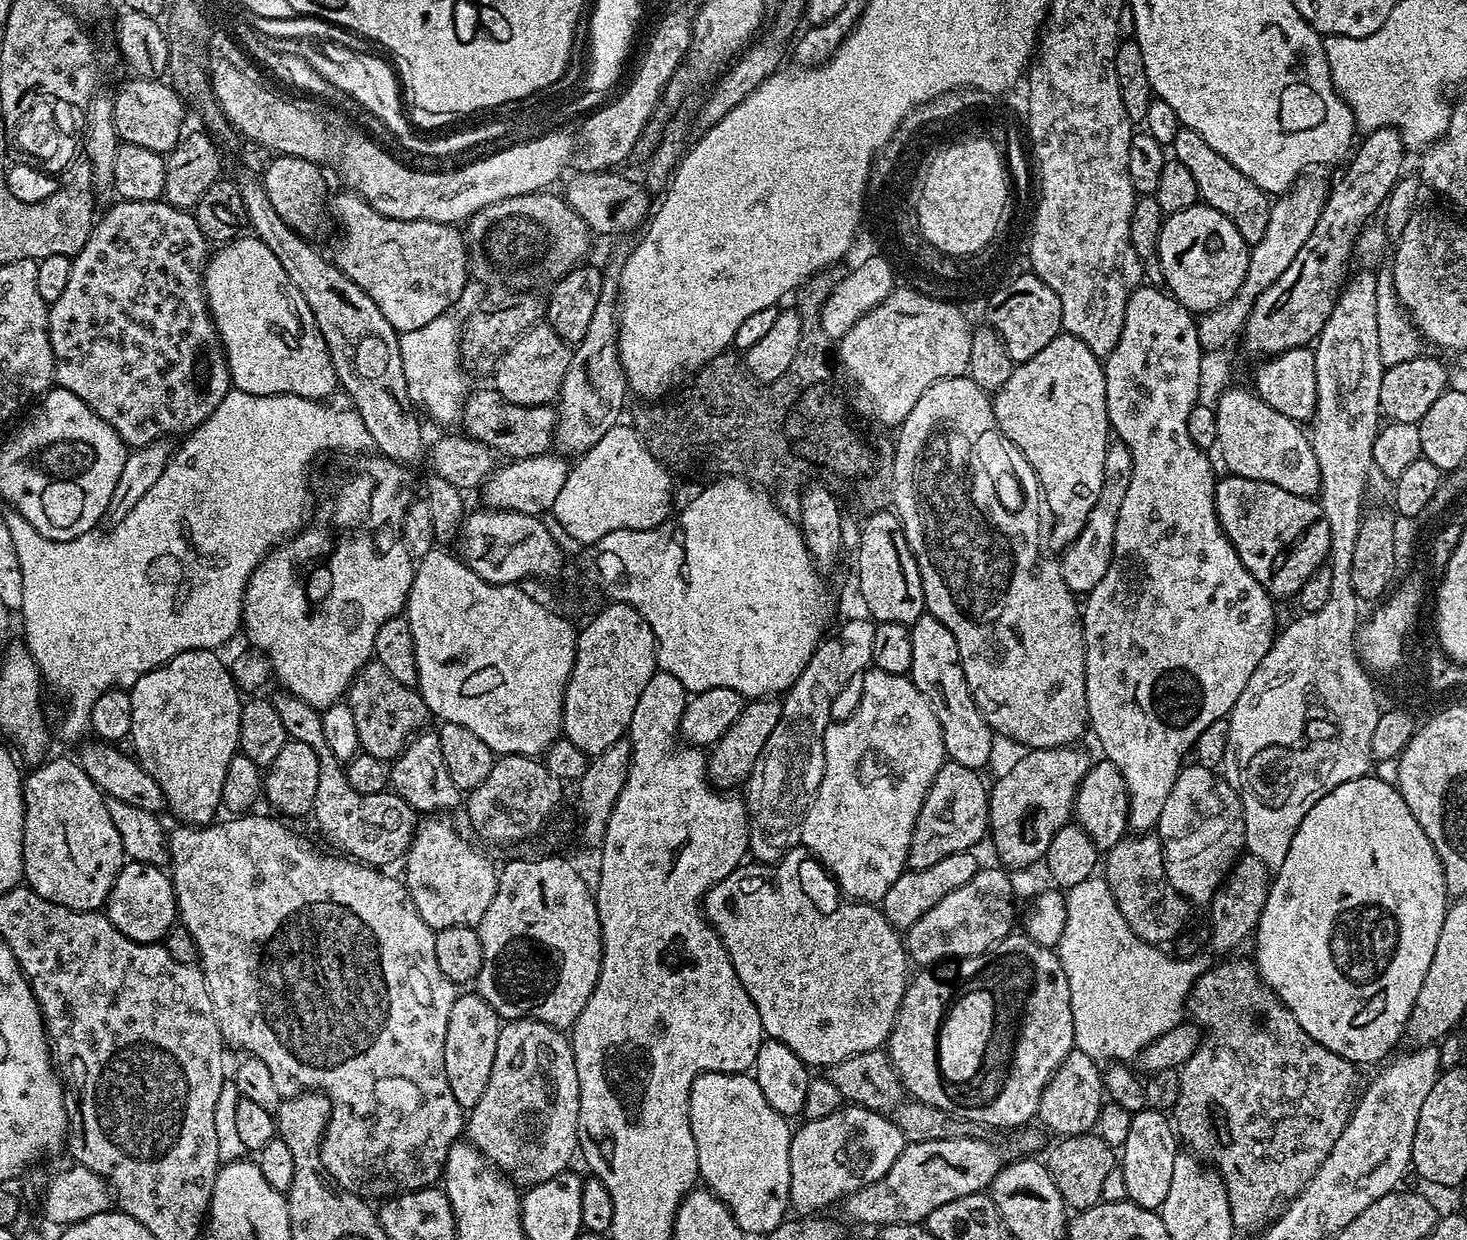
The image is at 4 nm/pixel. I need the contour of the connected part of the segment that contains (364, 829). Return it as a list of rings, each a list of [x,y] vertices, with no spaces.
[[[283,690],[271,697],[274,710],[278,710],[278,718],[282,718],[282,726],[286,726],[289,737],[298,742],[306,742],[310,750],[318,754],[318,790],[314,794],[314,806],[311,819],[316,819],[320,832],[332,844],[343,848],[351,859],[369,866],[384,866],[403,861],[408,848],[416,839],[418,831],[418,813],[391,790],[378,794],[358,794],[354,786],[350,786],[347,771],[341,761],[334,758],[330,746],[326,746],[326,734],[322,734],[321,709],[302,702],[302,698],[291,696]]]

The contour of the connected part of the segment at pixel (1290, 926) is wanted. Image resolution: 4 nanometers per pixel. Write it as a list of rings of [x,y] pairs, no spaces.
[[[1374,774],[1359,776],[1357,780],[1342,782],[1326,798],[1314,802],[1310,806],[1310,814],[1302,818],[1302,826],[1298,826],[1298,834],[1294,834],[1294,842],[1290,842],[1290,854],[1282,866],[1275,869],[1268,885],[1266,906],[1262,910],[1260,920],[1256,923],[1254,941],[1256,940],[1256,956],[1254,963],[1264,985],[1272,990],[1279,1000],[1288,1007],[1289,1017],[1294,1021],[1301,1033],[1308,1040],[1326,1046],[1326,1050],[1334,1050],[1342,1058],[1352,1064],[1376,1064],[1405,1035],[1412,1007],[1416,1004],[1418,990],[1422,990],[1422,981],[1426,979],[1426,970],[1430,970],[1430,958],[1434,958],[1434,946],[1438,946],[1438,934],[1442,934],[1444,919],[1450,907],[1450,897],[1446,878],[1442,870],[1442,862],[1422,826],[1410,814],[1410,806],[1400,796],[1396,784],[1387,784]]]

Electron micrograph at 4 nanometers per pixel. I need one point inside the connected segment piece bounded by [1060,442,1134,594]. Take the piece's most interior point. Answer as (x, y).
(1086, 561)

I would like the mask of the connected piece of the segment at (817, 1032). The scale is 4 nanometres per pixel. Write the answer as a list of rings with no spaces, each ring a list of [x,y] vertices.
[[[797,846],[788,851],[785,856],[775,862],[748,862],[735,868],[729,876],[719,880],[708,890],[702,901],[702,911],[708,923],[720,935],[724,948],[728,951],[730,962],[734,966],[734,974],[738,974],[738,982],[750,994],[750,1002],[758,1010],[758,1018],[762,1018],[765,1037],[772,1037],[785,1043],[807,1066],[813,1069],[827,1069],[829,1066],[842,1062],[854,1054],[869,1052],[875,1048],[887,1045],[888,1035],[896,1021],[904,992],[910,983],[909,955],[901,933],[893,928],[891,922],[884,917],[879,907],[863,902],[853,902],[845,898],[837,886],[831,872],[819,863],[815,856],[803,846]]]

